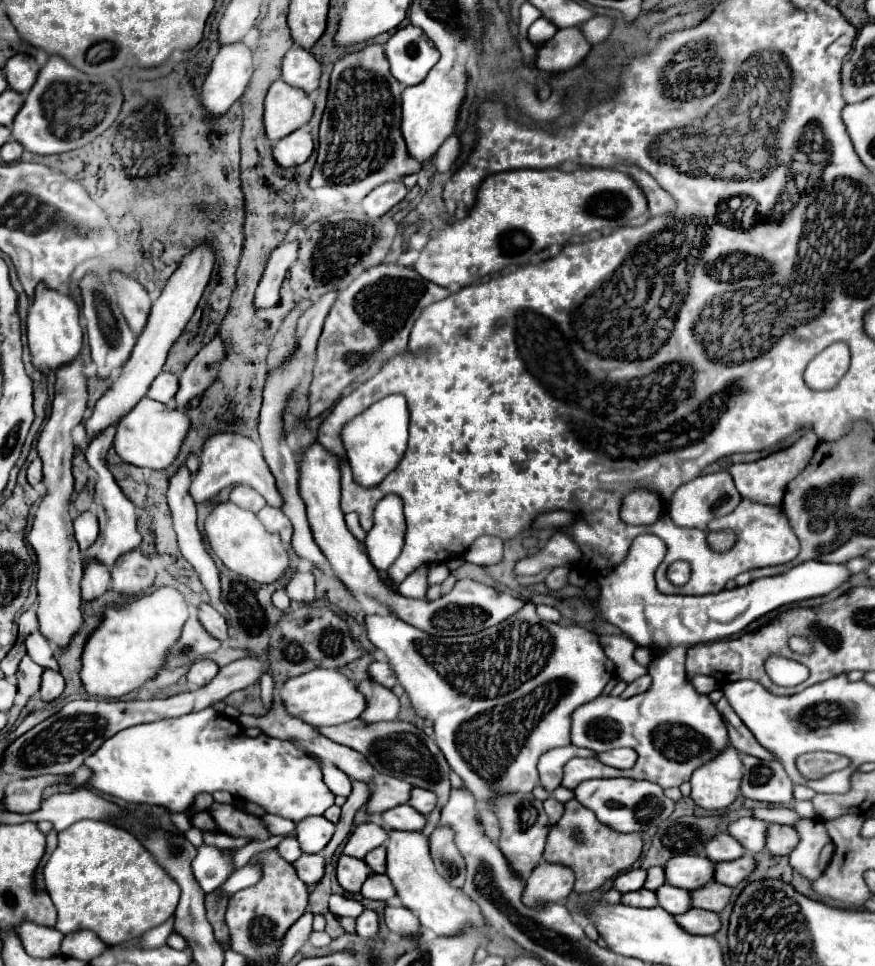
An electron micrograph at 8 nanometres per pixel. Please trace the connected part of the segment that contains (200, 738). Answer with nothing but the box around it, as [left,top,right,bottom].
[84,707,336,823]

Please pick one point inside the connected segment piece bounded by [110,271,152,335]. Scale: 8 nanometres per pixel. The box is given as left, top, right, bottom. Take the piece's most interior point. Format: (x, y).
(133, 300)

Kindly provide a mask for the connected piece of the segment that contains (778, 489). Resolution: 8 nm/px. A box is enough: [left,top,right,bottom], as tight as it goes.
[730,431,818,505]

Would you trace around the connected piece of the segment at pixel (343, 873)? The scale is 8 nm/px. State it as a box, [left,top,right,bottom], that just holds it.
[336,855,370,893]

